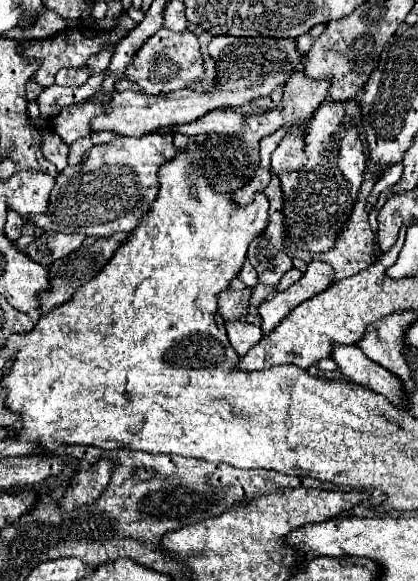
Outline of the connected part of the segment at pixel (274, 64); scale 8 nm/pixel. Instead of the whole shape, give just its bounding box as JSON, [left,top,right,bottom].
[92,37,302,137]

